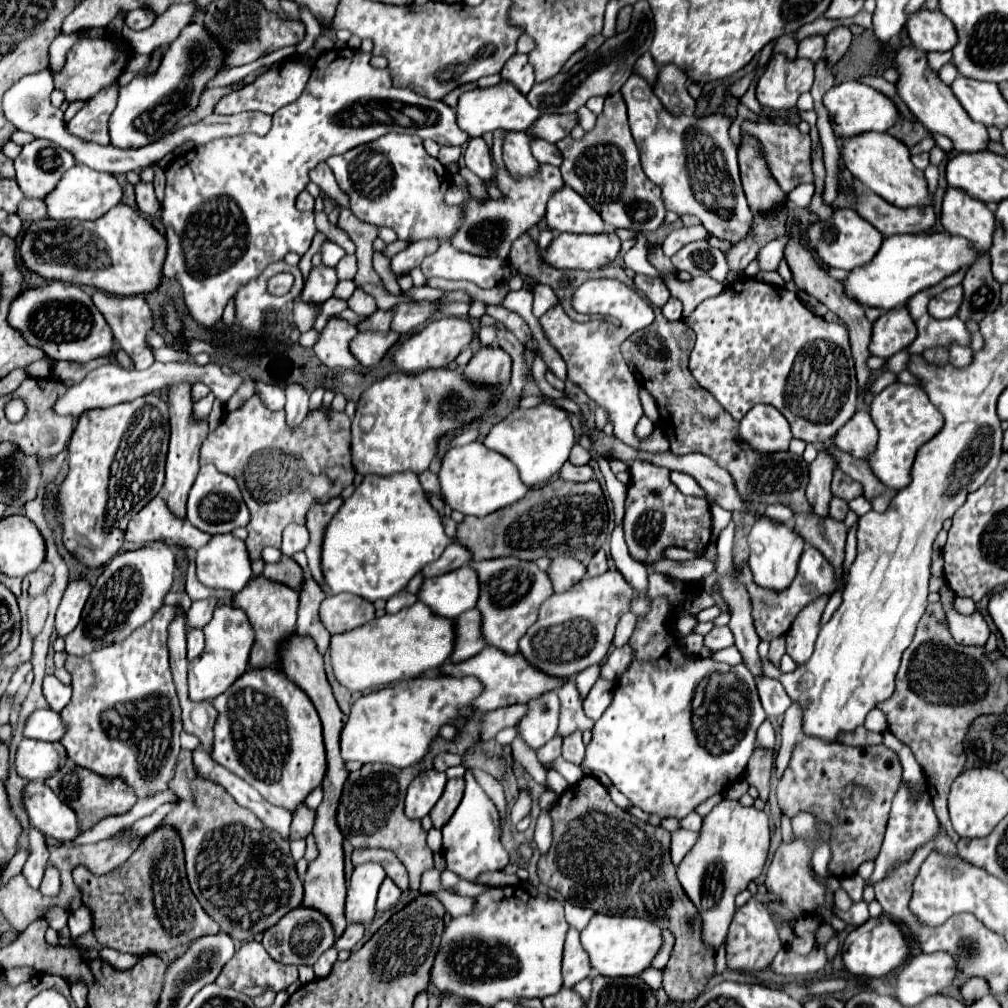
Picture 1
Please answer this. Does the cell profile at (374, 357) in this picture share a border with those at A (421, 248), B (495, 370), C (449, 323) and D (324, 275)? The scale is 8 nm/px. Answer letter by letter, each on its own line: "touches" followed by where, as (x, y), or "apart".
A: apart
B: apart
C: touches (396, 344)
D: apart

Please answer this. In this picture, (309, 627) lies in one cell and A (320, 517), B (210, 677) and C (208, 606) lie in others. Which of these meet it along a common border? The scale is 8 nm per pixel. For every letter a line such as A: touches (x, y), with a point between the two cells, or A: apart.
A: touches (316, 581)
B: apart
C: apart

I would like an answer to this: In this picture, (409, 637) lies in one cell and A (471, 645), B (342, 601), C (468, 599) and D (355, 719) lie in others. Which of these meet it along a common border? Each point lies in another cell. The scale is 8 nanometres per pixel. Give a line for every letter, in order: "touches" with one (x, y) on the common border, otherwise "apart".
A: touches (453, 639)
B: touches (355, 627)
C: touches (432, 610)
D: touches (397, 681)

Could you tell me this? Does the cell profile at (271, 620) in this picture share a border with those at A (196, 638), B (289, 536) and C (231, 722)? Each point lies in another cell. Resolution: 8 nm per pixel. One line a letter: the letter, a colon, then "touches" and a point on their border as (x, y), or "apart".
A: apart
B: apart
C: touches (263, 667)

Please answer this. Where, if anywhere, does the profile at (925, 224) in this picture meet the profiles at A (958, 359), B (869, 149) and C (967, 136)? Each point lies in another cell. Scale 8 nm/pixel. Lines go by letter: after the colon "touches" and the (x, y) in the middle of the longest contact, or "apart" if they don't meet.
A: apart
B: touches (892, 203)
C: apart

